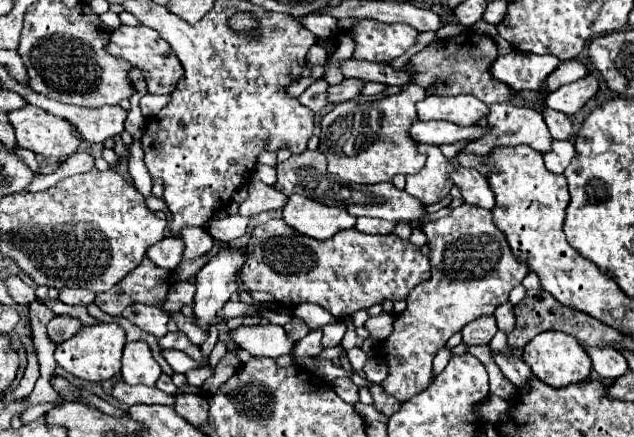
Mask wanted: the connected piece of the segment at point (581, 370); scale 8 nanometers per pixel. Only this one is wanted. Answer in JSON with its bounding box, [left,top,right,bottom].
[523,331,591,387]

